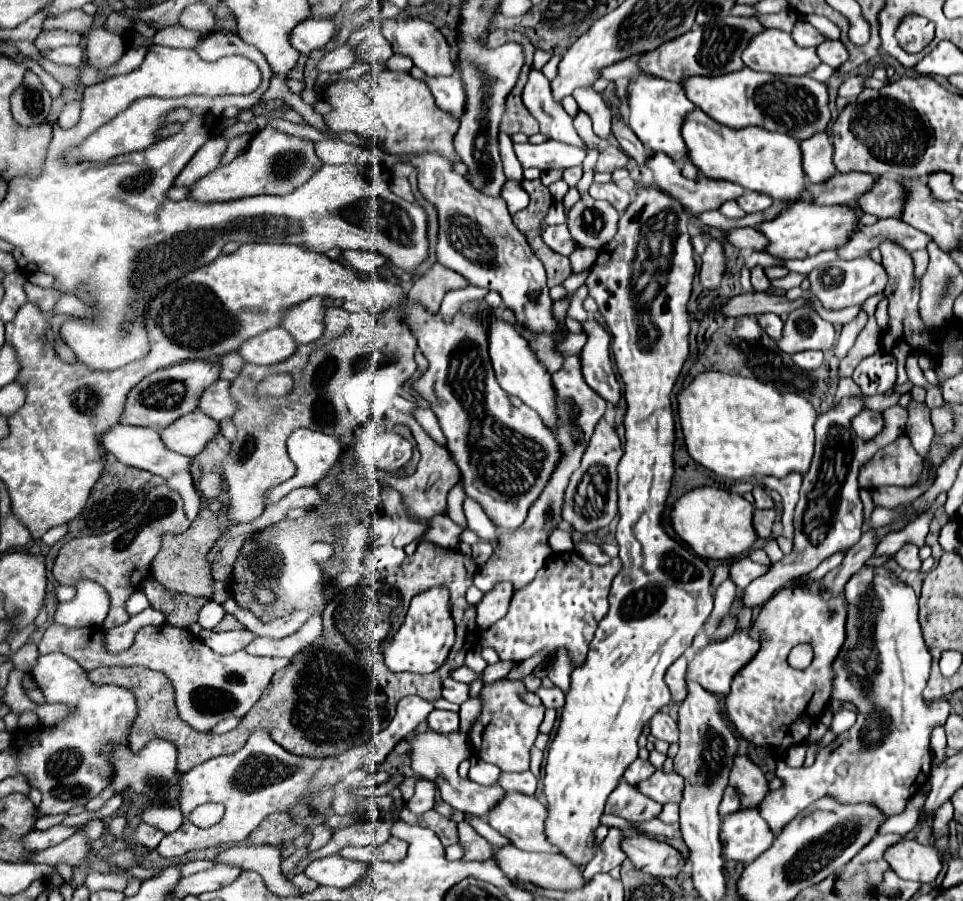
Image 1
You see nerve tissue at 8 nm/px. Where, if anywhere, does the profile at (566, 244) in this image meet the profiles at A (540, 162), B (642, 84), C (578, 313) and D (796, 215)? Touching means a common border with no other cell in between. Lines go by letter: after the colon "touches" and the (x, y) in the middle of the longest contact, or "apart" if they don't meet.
A: apart
B: apart
C: apart
D: apart

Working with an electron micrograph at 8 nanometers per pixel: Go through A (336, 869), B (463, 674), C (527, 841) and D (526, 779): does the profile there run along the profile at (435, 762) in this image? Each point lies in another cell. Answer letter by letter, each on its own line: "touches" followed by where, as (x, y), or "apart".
A: apart
B: apart
C: touches (496, 804)
D: touches (501, 787)

